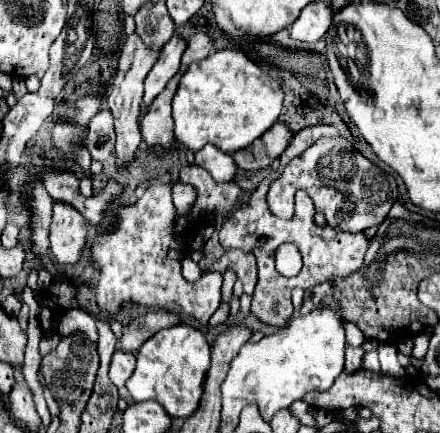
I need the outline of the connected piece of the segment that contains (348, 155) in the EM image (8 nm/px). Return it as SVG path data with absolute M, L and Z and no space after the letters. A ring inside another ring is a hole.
M345 137L319 139L305 153L289 161L283 175L275 183L271 183L271 189L267 193L271 213L275 213L279 219L287 219L283 203L287 199L287 193L295 193L297 189L305 189L309 193L315 209L325 215L327 223L333 229L347 233L359 233L383 223L399 195L393 175L363 157ZM277 203L281 203L281 207Z

